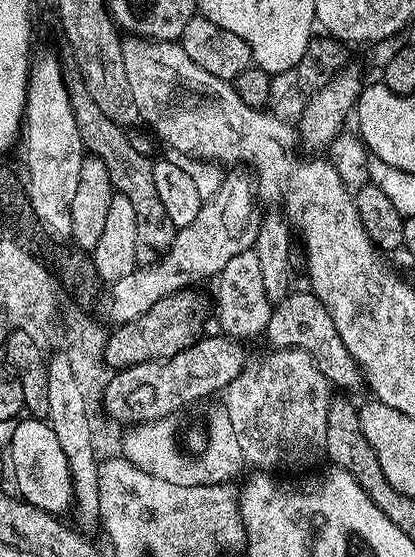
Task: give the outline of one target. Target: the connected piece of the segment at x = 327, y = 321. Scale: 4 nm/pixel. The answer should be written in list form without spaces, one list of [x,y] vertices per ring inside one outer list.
[[[309,289],[291,290],[280,302],[273,304],[264,339],[267,339],[270,342],[269,346],[274,349],[289,344],[298,351],[308,353],[312,361],[316,361],[320,373],[324,373],[324,377],[335,388],[343,387],[344,390],[350,391],[353,387],[363,386],[362,372],[348,353],[344,341],[340,341],[340,333],[328,309]]]

